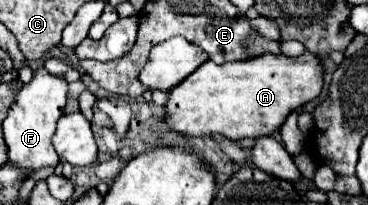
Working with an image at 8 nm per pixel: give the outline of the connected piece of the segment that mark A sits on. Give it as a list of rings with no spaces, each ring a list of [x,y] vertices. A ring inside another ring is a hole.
[[[303,52],[299,58],[289,58],[283,54],[263,54],[257,58],[221,65],[207,60],[191,76],[187,76],[179,86],[175,86],[169,92],[169,102],[165,106],[167,124],[175,132],[191,134],[191,136],[221,134],[229,140],[269,136],[283,126],[289,114],[301,112],[307,102],[315,100],[323,92],[323,74],[325,68],[321,64],[321,58],[311,52]]]

